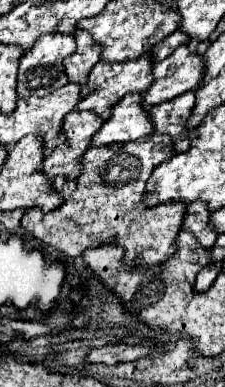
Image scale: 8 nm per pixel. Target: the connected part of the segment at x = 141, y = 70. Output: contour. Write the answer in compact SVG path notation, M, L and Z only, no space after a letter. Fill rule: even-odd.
M151 51L143 53L141 57L137 59L131 59L131 61L121 61L121 63L109 63L109 61L99 61L91 75L89 75L89 81L87 85L93 89L93 93L89 97L85 97L77 109L91 109L95 111L97 115L101 115L103 119L111 117L111 105L115 105L115 101L121 101L127 93L133 93L133 91L147 91L147 87L151 87L151 69L153 69L153 57L151 57Z

